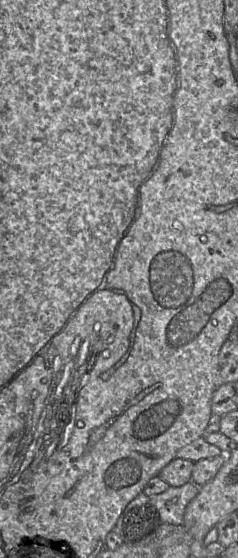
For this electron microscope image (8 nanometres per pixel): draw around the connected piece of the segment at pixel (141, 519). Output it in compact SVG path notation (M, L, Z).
M141 492L124 508L113 530L124 542L134 542L152 533L160 524L149 496Z

